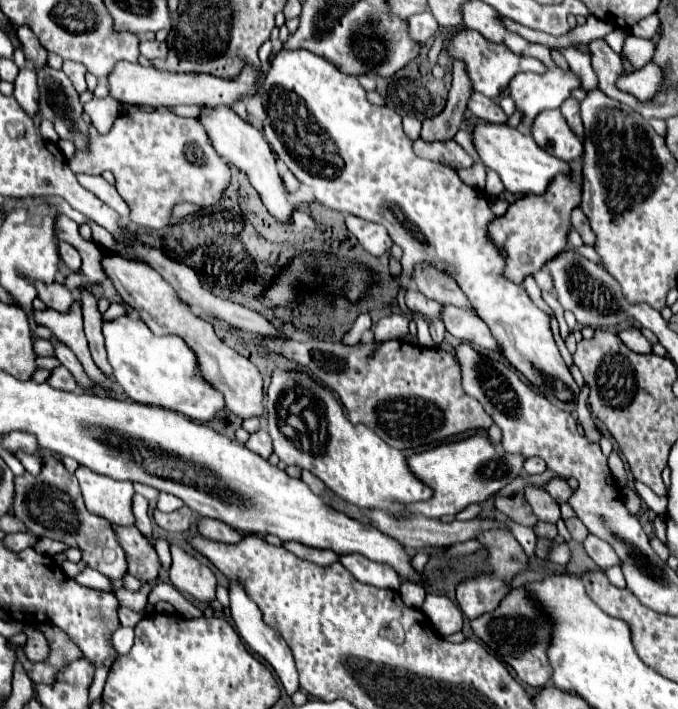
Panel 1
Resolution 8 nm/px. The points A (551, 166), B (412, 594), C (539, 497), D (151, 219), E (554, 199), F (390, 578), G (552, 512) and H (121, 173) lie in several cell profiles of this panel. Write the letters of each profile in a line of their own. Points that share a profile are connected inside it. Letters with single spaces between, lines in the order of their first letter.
A
B
C G
D H
E
F

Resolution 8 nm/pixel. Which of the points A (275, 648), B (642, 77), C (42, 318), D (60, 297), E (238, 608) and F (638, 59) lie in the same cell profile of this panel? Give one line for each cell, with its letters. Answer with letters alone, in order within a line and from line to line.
A E
B
C
D
F

